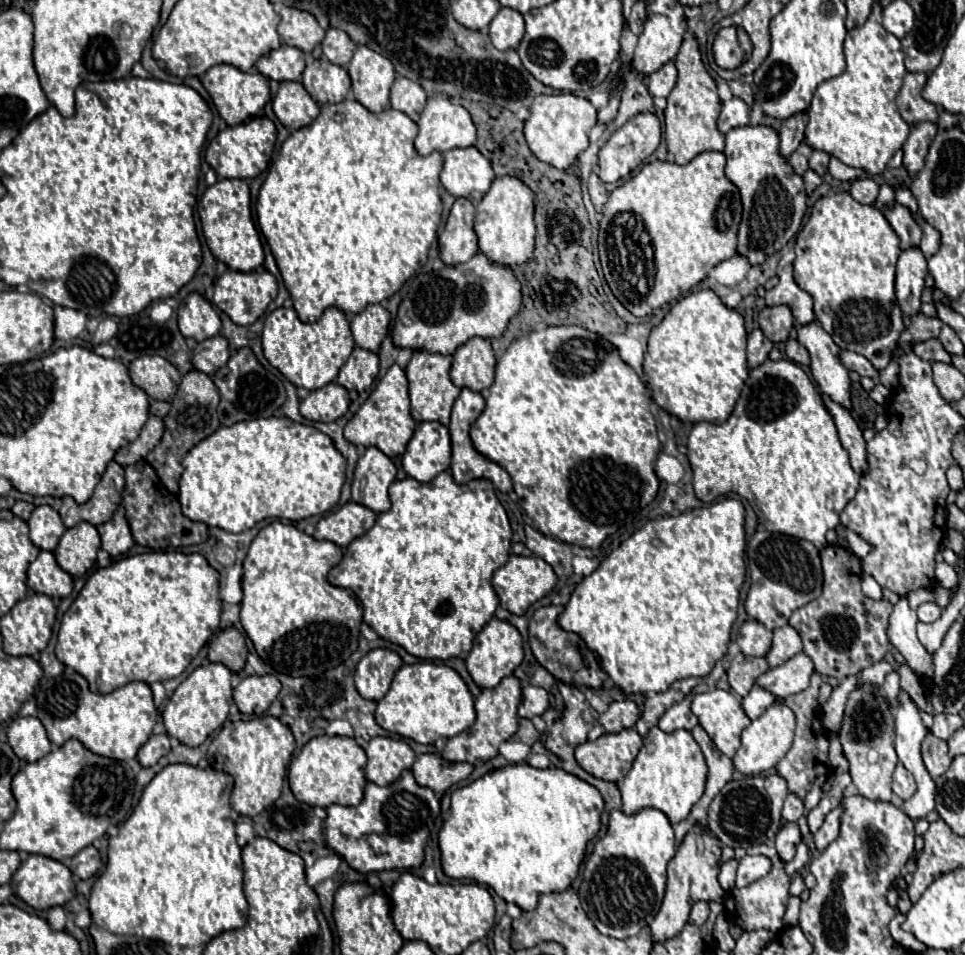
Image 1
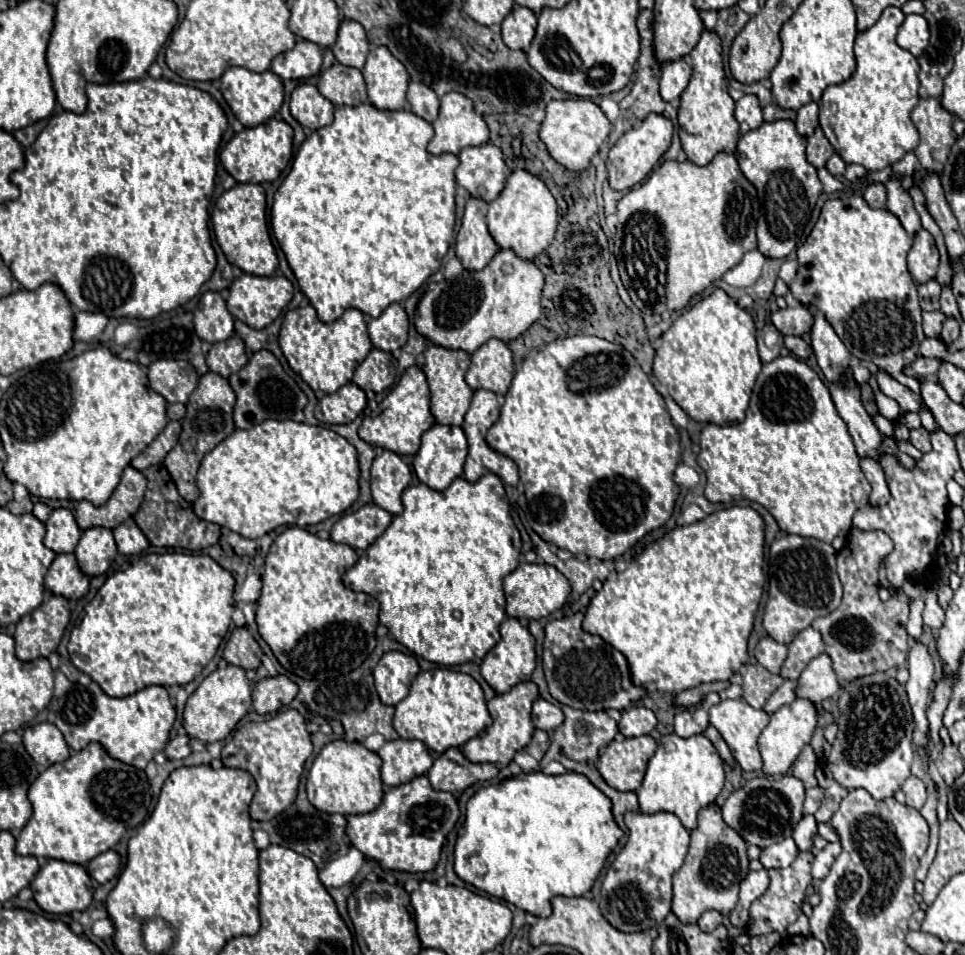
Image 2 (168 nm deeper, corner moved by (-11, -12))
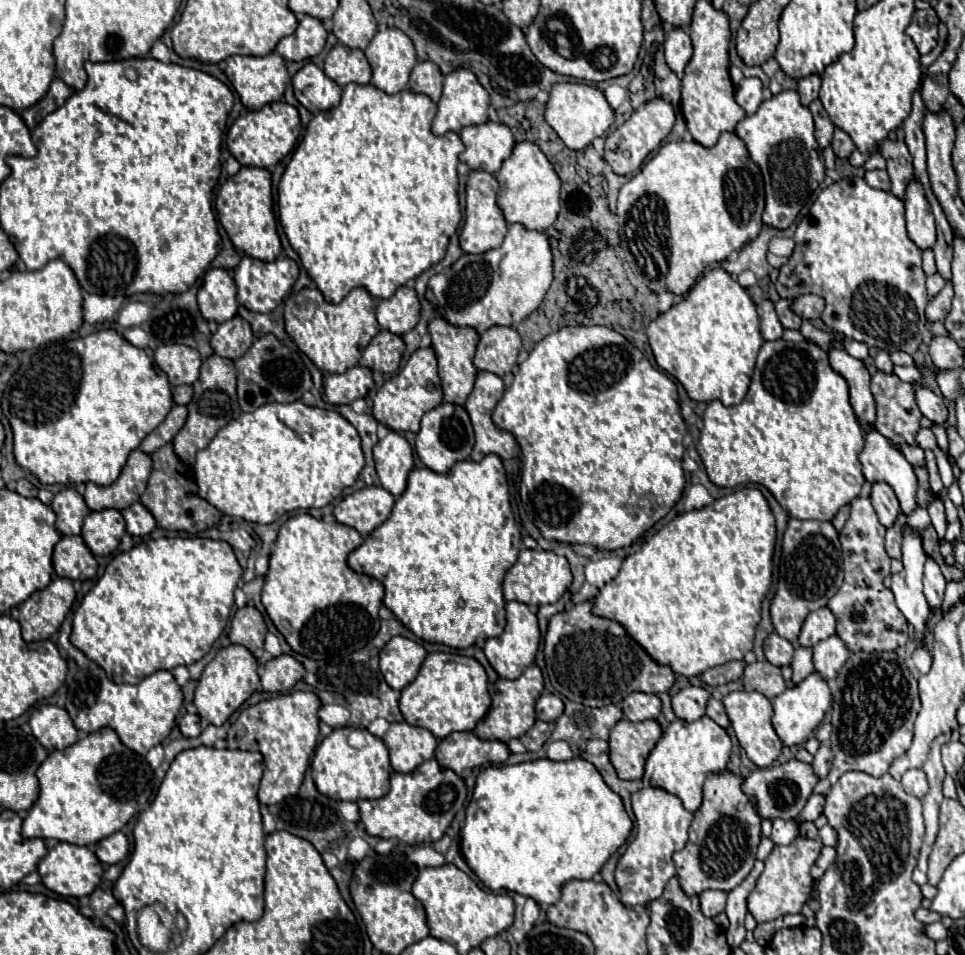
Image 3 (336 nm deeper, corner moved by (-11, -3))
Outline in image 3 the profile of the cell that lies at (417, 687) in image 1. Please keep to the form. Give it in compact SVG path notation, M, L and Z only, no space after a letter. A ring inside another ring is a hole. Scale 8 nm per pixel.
M433 652L421 664L417 678L401 690L399 708L405 722L427 728L433 736L445 738L455 730L473 730L491 706L485 668L469 656Z

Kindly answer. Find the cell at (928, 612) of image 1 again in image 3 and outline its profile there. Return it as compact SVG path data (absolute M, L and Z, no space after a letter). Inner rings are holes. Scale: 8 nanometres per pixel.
M927 558L925 574L923 574L923 586L925 586L925 598L927 598L931 608L941 608L945 584L947 582L945 582L945 578L941 574L939 564L933 558Z

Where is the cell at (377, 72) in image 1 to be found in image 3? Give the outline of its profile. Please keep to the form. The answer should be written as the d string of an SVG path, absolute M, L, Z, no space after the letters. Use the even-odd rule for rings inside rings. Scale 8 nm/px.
M381 28L365 50L373 68L373 84L387 94L407 88L411 68L417 62L411 38L397 28Z

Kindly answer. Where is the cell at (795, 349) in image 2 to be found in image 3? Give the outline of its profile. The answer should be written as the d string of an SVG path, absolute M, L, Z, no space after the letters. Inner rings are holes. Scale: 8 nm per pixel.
M779 298L775 302L775 308L777 308L777 316L783 324L783 328L793 328L793 330L799 330L801 326L801 318L791 310L791 304L793 300L791 298Z

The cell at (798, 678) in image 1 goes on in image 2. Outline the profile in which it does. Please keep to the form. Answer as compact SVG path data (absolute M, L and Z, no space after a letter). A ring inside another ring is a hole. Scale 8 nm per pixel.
M821 653L815 657L799 675L797 687L795 687L795 697L809 699L811 703L821 703L827 697L835 695L839 689L837 675L831 667L831 659L827 653Z

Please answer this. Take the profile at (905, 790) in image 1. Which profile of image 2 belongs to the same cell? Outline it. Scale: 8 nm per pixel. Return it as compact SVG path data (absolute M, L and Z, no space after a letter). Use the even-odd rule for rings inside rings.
M909 777L905 783L903 783L903 793L907 797L907 805L913 807L913 809L921 809L927 801L927 789L925 789L925 783L917 777Z

